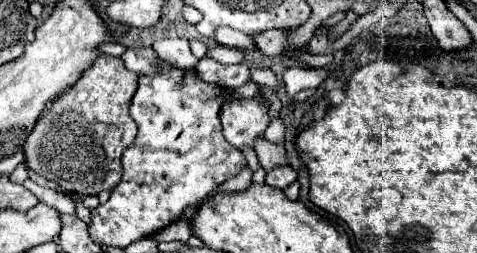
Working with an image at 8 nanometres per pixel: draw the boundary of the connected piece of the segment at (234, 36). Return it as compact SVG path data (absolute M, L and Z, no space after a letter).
M218 27L216 33L214 33L214 39L220 45L226 45L226 47L238 47L238 49L244 49L244 51L252 51L254 49L254 43L252 43L252 39L246 33L230 29L230 27Z

